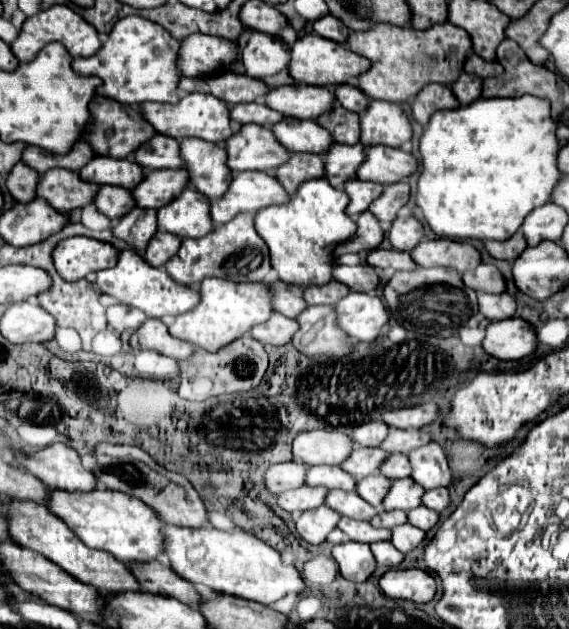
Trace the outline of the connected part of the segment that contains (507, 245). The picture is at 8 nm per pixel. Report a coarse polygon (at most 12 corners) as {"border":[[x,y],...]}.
{"border":[[523,231],[507,241],[485,241],[491,257],[513,261],[525,251]]}

